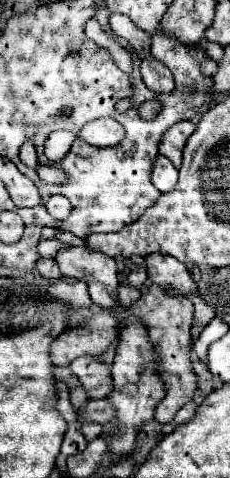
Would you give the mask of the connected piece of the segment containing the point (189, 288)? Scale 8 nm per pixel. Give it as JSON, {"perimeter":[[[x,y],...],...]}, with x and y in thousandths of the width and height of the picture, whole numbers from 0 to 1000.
{"perimeter":[[[670,529],[670,533],[635,538],[635,550],[643,550],[643,584],[670,596],[704,600],[704,609],[722,609],[722,617],[826,621],[826,617],[870,613],[861,592],[843,588],[835,571],[774,542],[739,538],[739,533]]]}

